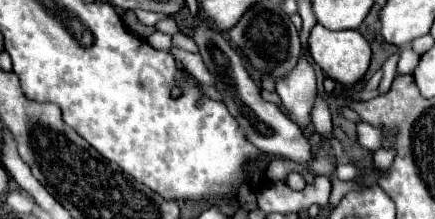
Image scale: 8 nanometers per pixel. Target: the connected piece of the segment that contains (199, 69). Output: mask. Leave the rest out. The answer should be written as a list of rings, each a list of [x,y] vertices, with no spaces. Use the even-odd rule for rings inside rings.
[[[171,45],[171,49],[169,49],[169,53],[177,59],[177,61],[181,61],[183,65],[185,65],[185,69],[199,81],[199,83],[205,83],[205,85],[213,85],[213,77],[211,77],[211,73],[207,71],[207,67],[205,67],[205,63],[203,63],[203,59],[201,59],[201,55],[193,55],[193,53],[187,53],[187,51],[183,51],[183,49],[179,49],[179,47],[175,47],[175,45]]]

